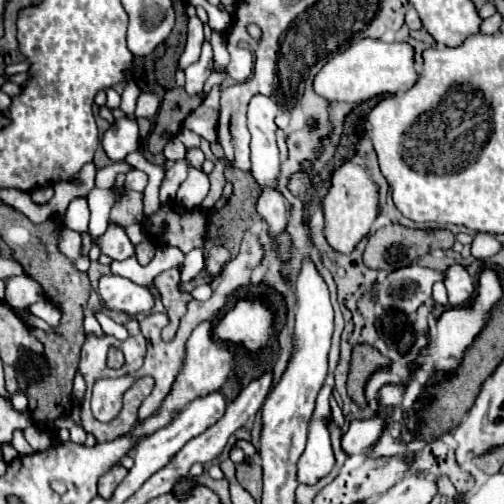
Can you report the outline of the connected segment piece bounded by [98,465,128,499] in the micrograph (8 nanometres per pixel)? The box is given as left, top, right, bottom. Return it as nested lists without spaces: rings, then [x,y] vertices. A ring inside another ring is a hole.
[[[114,465],[112,469],[108,469],[108,473],[104,473],[104,475],[100,475],[100,481],[98,481],[98,495],[100,497],[110,497],[112,495],[112,491],[118,487],[118,483],[126,477],[126,469],[124,467],[118,467],[118,465]]]

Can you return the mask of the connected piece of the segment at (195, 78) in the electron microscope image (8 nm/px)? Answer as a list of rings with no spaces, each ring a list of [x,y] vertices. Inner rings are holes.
[[[206,35],[206,41],[202,45],[202,55],[196,63],[192,63],[184,73],[186,73],[186,93],[190,97],[202,93],[202,87],[208,79],[208,75],[212,73],[212,47],[210,47],[210,35]]]

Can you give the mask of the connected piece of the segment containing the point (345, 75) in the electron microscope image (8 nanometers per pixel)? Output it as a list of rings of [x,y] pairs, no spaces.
[[[362,39],[346,51],[330,59],[314,79],[314,91],[330,101],[358,103],[380,95],[404,93],[416,83],[414,47],[410,43],[384,43],[378,39]]]

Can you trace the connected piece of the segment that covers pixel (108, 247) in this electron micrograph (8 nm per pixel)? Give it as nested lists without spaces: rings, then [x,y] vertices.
[[[108,225],[108,231],[98,239],[98,243],[102,247],[102,253],[110,255],[112,259],[124,261],[128,257],[134,257],[134,245],[130,243],[130,239],[122,227]]]

